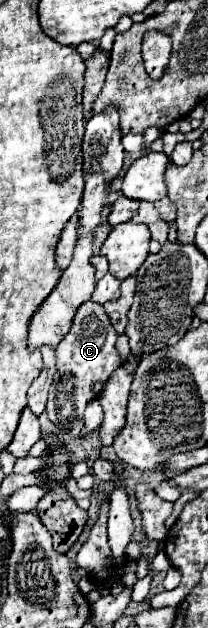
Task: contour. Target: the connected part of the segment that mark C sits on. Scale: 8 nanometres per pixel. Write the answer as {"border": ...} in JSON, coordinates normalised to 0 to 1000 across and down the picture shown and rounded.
{"border":[[[423,478],[365,497],[365,510],[346,516],[346,529],[279,548],[279,602],[260,605],[231,631],[231,666],[269,675],[288,688],[337,691],[337,697],[385,697],[404,685],[404,650],[433,637],[471,634],[529,596],[577,583],[558,548],[558,525],[519,516],[519,503],[500,503],[490,484]]]}

